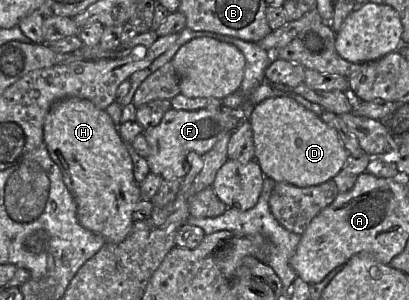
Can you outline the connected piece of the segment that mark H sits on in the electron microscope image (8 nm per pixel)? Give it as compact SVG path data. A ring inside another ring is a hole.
M72 97L57 101L45 117L43 138L52 160L62 172L65 185L74 197L81 226L101 235L106 242L122 242L132 229L132 212L141 199L141 190L134 178L132 159L109 114L86 99Z

